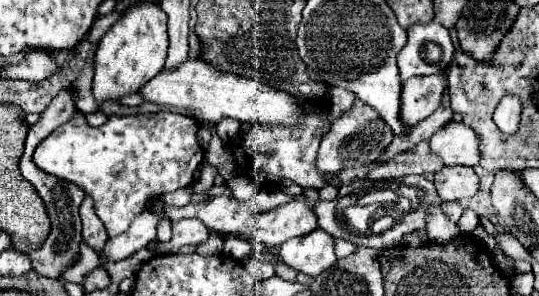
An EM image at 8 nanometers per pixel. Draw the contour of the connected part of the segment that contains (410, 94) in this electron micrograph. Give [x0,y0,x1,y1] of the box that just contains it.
[401,74,445,128]

